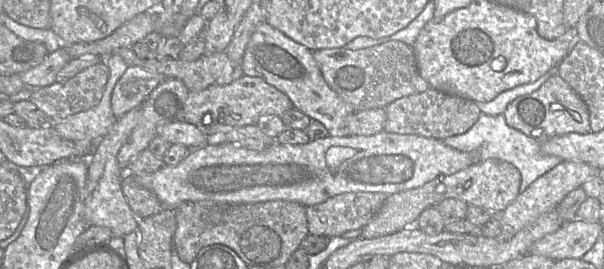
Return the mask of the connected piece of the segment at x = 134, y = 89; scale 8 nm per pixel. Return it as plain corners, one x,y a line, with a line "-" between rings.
128,66
112,92
113,114
119,118
134,108
140,108
151,92
164,79
164,76
140,66

